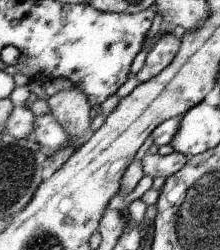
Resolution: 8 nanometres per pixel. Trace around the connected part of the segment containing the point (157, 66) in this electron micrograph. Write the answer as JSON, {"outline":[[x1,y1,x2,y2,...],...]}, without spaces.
{"outline":[[173,31,162,32,148,52,142,69,136,75,139,82,150,80,162,72,174,60,180,45,181,39,177,38]]}

